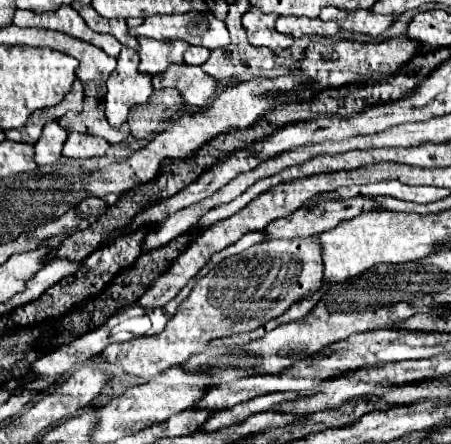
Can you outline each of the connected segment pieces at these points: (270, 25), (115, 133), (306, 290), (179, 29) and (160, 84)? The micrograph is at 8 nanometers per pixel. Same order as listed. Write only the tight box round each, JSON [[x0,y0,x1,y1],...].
[[242,9,292,51],[60,97,130,145],[104,237,322,377],[130,13,228,49],[152,65,218,107]]

